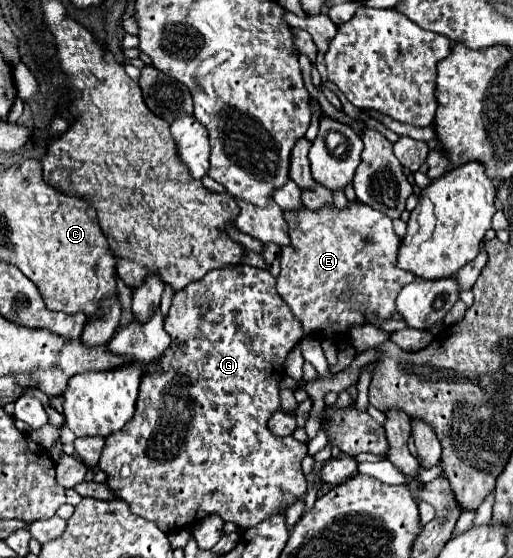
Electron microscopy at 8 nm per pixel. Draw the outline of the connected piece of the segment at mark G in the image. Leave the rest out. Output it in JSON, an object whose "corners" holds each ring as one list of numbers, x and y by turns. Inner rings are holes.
{"corners":[[229,265,227,269,213,269,203,279,189,283,185,289,181,289,173,295,171,309,165,317,165,331,171,335,173,343,167,349,167,353,163,353,157,359,157,363,155,363,157,369,143,375,141,387,139,387,139,397,137,397,135,417,131,421,127,421,127,425,123,429,119,429,119,433,111,433,111,437,107,437,107,441,105,441,105,447,103,447,103,453,99,459,99,469,109,475,107,485,117,493,119,499,129,503,129,507,135,515,143,517,147,521,153,521,165,533,193,525,195,519,203,519,213,513,221,515,225,521,233,521,241,529,249,529,249,527,255,527,257,523,261,523,263,519,273,517,275,513,287,511,307,491,307,481,305,481,305,475,301,469,301,461,307,455,307,445,299,443,293,437,271,435,271,431,267,429,267,419,271,417,271,413,281,409,279,407,279,381,285,377,285,357,293,349,293,345,299,341,303,331,301,331,299,321,293,317,289,305,279,297,277,289,275,289,275,277,267,269,257,269,257,267,249,267,249,265],[123,465,129,467,129,473,121,473]]}

